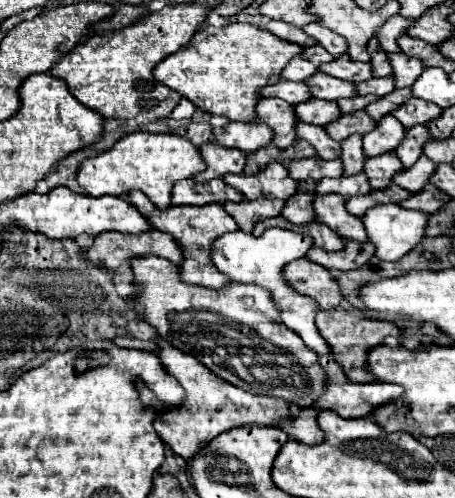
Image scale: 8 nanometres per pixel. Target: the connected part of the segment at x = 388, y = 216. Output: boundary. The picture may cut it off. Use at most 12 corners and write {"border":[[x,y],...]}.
{"border":[[370,208],[376,258],[394,262],[426,238],[426,212]]}

